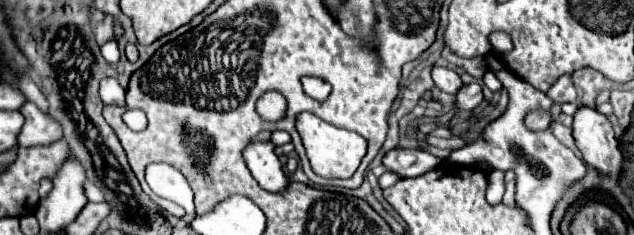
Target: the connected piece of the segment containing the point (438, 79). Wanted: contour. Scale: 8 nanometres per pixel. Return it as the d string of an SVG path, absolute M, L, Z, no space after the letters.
M433 66L431 78L433 78L437 88L441 88L443 92L449 92L449 94L457 94L459 88L463 86L459 74L449 70L449 68L443 68L443 66Z

